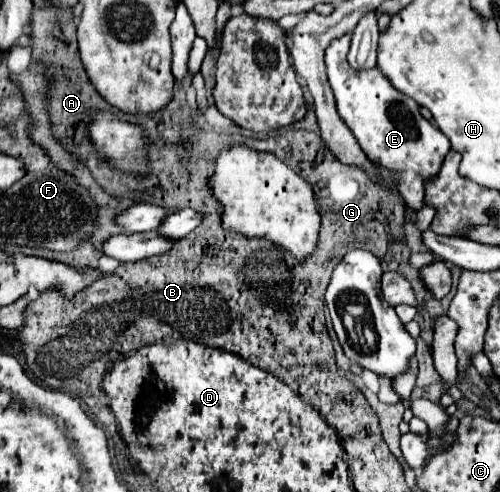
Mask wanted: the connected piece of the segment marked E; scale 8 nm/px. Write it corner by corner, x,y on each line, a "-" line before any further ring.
345,33
333,39
325,51
327,75
329,85
335,93
337,111
359,141
369,161
393,171
397,175
401,197
409,207
419,211
425,205
425,183
439,175
441,163
451,149
449,139
427,119
423,119
419,105
407,95
401,95
389,83
389,79
385,79
379,67
373,67
369,71
353,71
353,67
347,63
349,43
351,33

